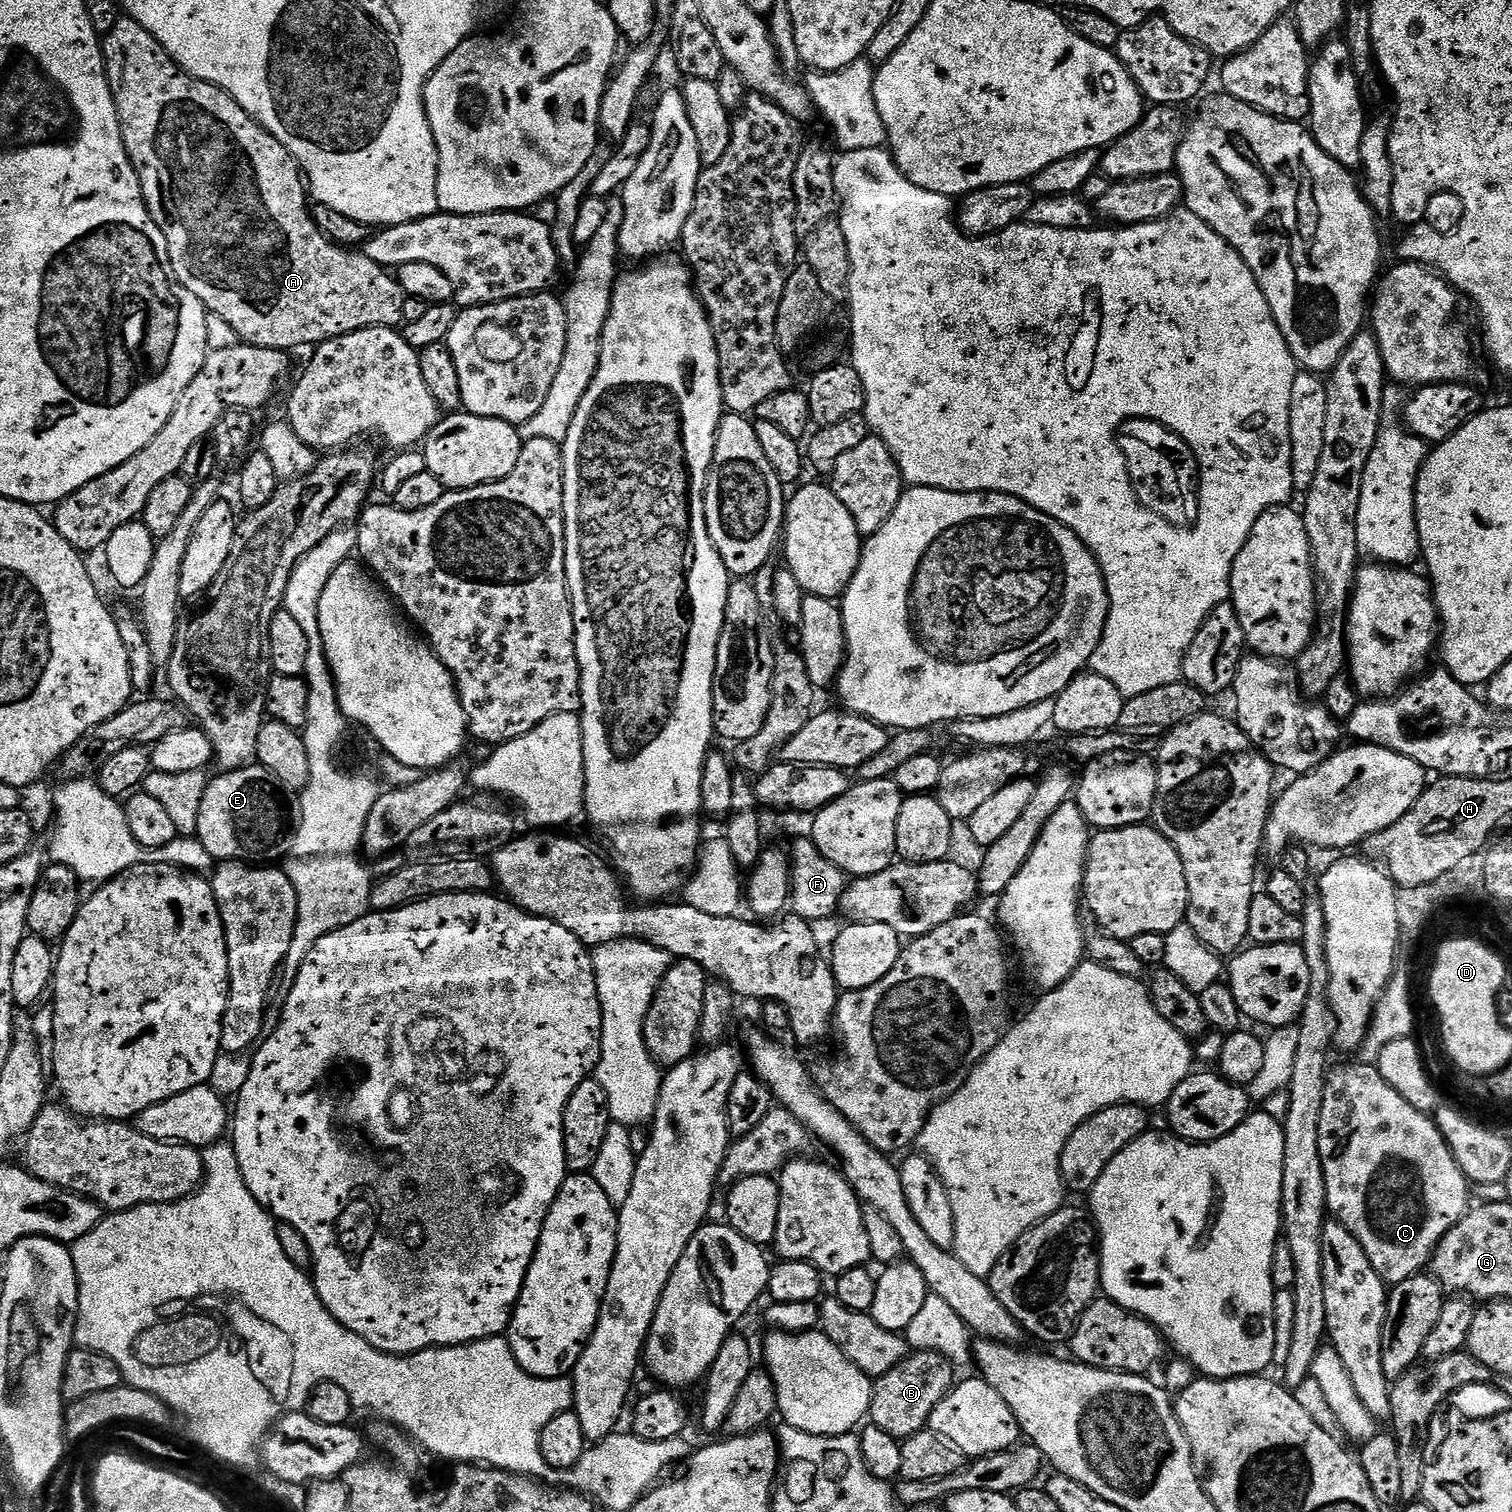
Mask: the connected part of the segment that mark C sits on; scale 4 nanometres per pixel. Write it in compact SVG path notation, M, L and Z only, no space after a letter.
M1353 1062L1353 1064L1344 1064L1341 1068L1333 1067L1329 1071L1328 1091L1322 1102L1318 1150L1326 1178L1328 1212L1338 1223L1346 1226L1346 1230L1350 1230L1350 1234L1354 1234L1354 1238L1358 1238L1362 1250L1366 1250L1366 1258L1370 1258L1374 1270L1383 1278L1385 1285L1395 1286L1406 1282L1406 1278L1417 1275L1423 1269L1420 1267L1423 1264L1425 1267L1431 1261L1438 1242L1442 1242L1442 1238L1448 1231L1470 1211L1470 1182L1462 1174L1450 1146L1444 1141L1438 1130L1435 1119L1429 1113L1414 1110L1414 1106L1410 1106L1410 1102L1406 1102L1406 1098L1402 1098L1402 1094L1398 1094L1398 1090L1394 1090L1394 1086L1390 1086L1390 1082L1386 1082L1386 1078L1382 1078L1379 1068L1375 1064Z

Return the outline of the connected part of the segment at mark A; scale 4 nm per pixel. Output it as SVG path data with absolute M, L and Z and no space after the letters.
M127 14L121 15L120 20L114 22L112 29L103 33L102 47L104 69L108 75L108 85L112 91L122 130L122 142L138 174L138 182L150 218L156 223L158 230L162 230L162 238L166 238L174 274L182 287L190 290L194 298L203 302L211 315L222 318L222 322L226 322L226 326L234 330L237 341L259 348L288 352L293 350L292 348L304 348L307 344L325 344L326 341L339 336L360 334L365 330L392 330L395 324L401 323L405 295L395 275L378 266L376 262L370 262L370 258L363 256L361 251L340 247L318 228L310 211L310 193L306 187L305 177L300 171L300 163L293 158L290 150L286 150L286 146L278 142L278 138L274 138L253 116L242 110L242 106L234 102L229 92L224 92L210 82L202 82L189 72L184 72L173 62L170 54L166 54L166 50L157 42L154 34L150 34L150 30L143 28L137 20L133 20Z

